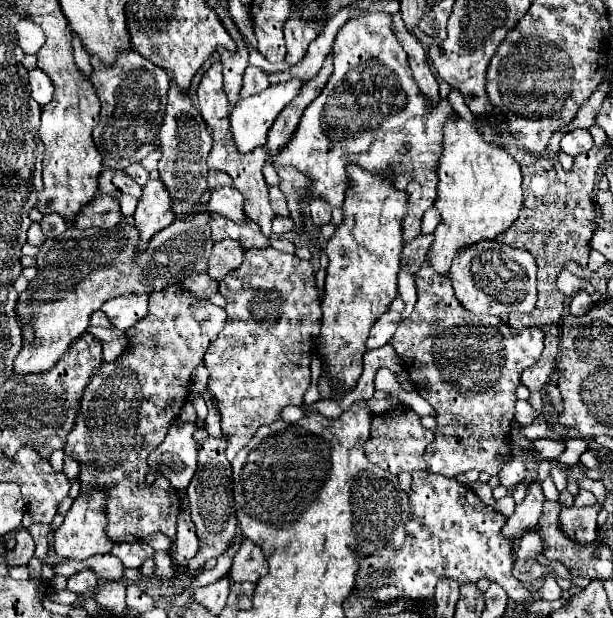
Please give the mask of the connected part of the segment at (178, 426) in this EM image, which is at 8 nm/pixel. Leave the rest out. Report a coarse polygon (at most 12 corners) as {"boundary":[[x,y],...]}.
{"boundary":[[177,418],[149,454],[151,470],[185,490],[197,468],[195,424]]}

